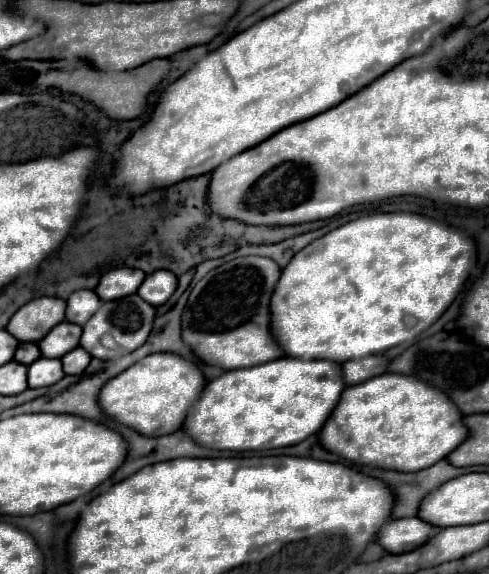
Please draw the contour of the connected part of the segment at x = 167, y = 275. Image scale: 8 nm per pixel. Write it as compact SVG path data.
M158 270L146 276L142 286L138 288L138 296L152 306L162 306L176 292L176 286L178 278L174 272Z

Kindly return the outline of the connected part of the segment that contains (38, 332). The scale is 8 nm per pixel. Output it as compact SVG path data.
M40 296L24 304L8 322L6 330L20 342L40 342L56 324L64 320L66 300Z

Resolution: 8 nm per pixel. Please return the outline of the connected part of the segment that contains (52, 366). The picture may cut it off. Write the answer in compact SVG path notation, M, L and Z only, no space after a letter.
M42 356L28 366L28 388L52 386L62 378L64 378L64 370L60 360L50 360Z

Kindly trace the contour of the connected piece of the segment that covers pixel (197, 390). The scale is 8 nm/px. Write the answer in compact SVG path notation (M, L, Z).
M158 352L142 358L126 372L108 380L100 390L100 406L118 422L138 430L144 436L166 436L182 428L188 408L198 400L208 380L192 362L172 352Z

